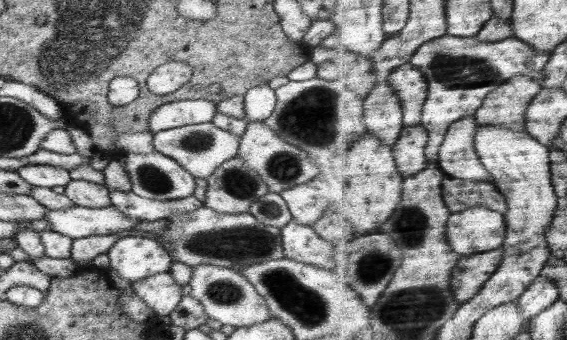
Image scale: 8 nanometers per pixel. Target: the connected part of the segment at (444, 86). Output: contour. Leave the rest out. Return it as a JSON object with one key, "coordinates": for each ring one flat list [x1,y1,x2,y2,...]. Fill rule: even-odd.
{"coordinates":[[447,34,426,42,415,53,411,64,421,69,430,84,429,96,424,108,424,126,430,130,426,150,429,160,439,162,442,144,455,122,478,114,490,92,518,76,530,76,537,82,545,82,544,70,550,64,551,53,535,50,527,41,511,37,497,42,476,41,472,37]]}

